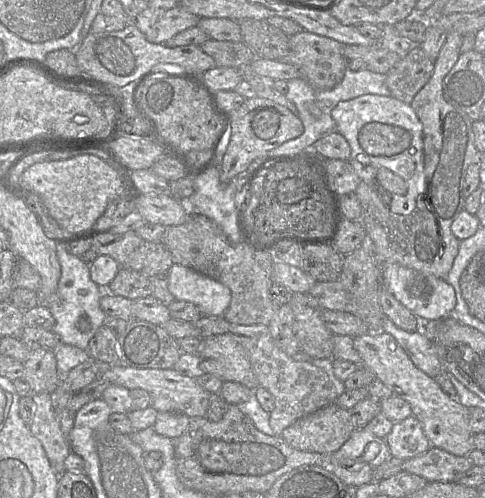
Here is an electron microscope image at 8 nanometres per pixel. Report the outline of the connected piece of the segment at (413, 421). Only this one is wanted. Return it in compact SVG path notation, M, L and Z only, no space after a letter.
M413 414L402 421L394 422L385 441L391 456L402 460L418 456L431 447L421 423Z

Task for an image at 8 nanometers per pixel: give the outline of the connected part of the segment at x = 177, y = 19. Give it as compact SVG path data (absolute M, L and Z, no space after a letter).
M177 5L165 11L149 28L145 37L149 42L164 44L179 32L196 26L199 19L197 15Z

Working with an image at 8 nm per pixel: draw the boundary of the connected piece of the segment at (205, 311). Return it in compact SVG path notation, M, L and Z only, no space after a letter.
M173 264L167 276L175 300L194 304L204 316L223 316L230 305L229 288L189 267Z

